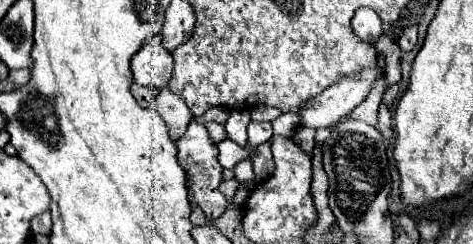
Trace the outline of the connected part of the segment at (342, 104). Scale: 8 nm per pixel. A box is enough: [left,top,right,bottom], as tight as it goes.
[301,69,381,129]

